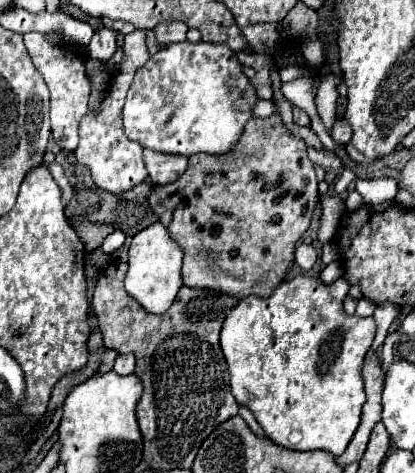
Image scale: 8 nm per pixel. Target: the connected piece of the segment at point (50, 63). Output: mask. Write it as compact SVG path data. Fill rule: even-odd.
M26 32L24 44L52 96L50 98L52 136L60 148L72 152L78 146L78 126L80 126L80 120L88 112L88 98L92 92L92 86L90 86L90 80L86 74L86 56L80 54L76 46L68 44L66 48L62 48L62 46L48 42L46 36L40 32Z

